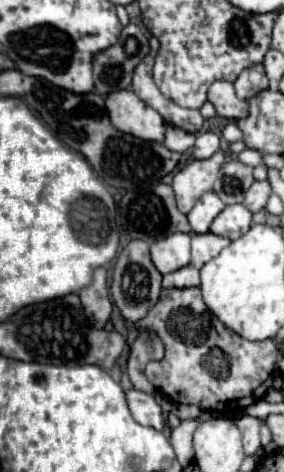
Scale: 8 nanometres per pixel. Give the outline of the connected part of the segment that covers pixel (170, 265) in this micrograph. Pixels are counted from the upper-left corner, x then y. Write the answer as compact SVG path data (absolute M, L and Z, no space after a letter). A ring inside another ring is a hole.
M172 233L166 239L160 239L150 245L152 263L164 275L176 271L190 261L190 235L188 233Z

